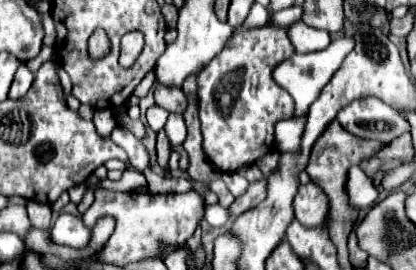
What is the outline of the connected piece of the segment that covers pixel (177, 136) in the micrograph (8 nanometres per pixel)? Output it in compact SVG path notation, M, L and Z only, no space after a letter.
M170 114L166 126L164 126L168 138L172 144L182 144L184 142L184 136L186 136L186 124L184 124L184 118L180 114Z

